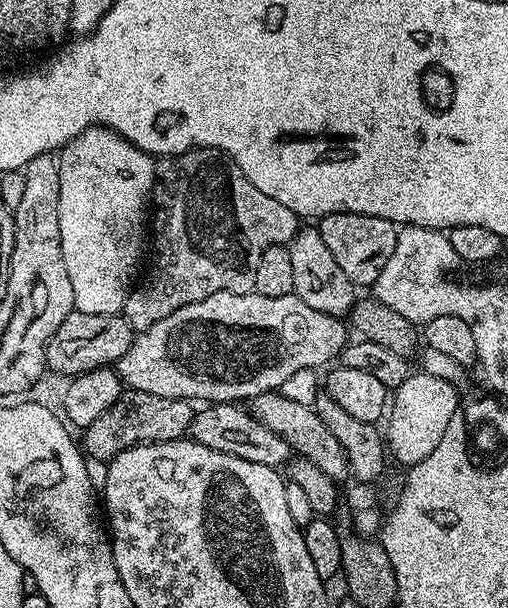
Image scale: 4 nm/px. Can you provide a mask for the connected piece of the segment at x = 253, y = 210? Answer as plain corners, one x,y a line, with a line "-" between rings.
195,147
182,155
167,155
154,164
154,193
152,196
152,243
154,260
146,280
139,282
126,298
121,314
125,315
135,332
147,331
156,321
164,321
176,309
204,301
217,291
237,295
253,292
256,264
264,249
289,245
300,230
300,220
288,205
280,205
273,197
260,193
231,159
212,147

